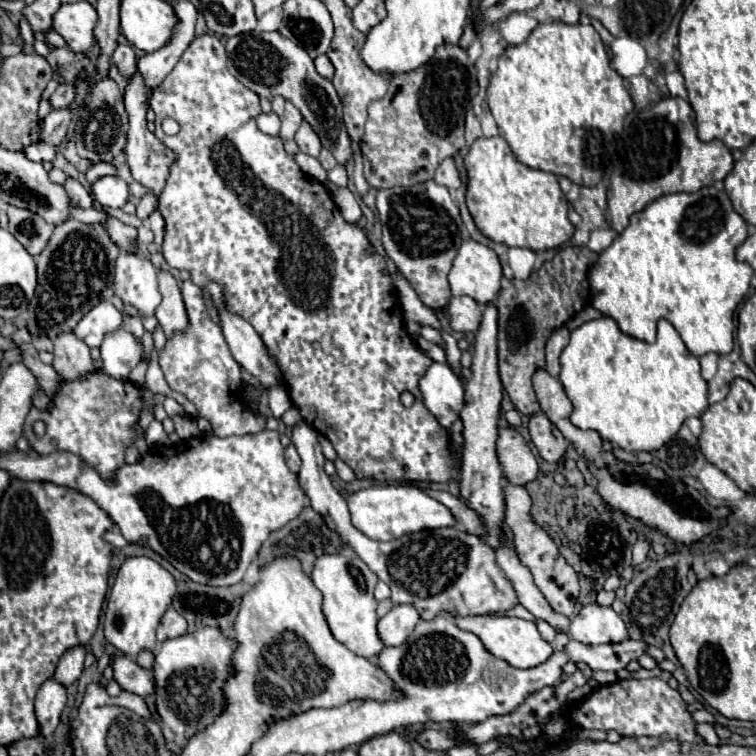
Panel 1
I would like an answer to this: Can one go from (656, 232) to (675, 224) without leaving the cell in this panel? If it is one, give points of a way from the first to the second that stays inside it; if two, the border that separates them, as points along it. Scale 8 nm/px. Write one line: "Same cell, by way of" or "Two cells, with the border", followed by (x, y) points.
Same cell, by way of (665, 231)

